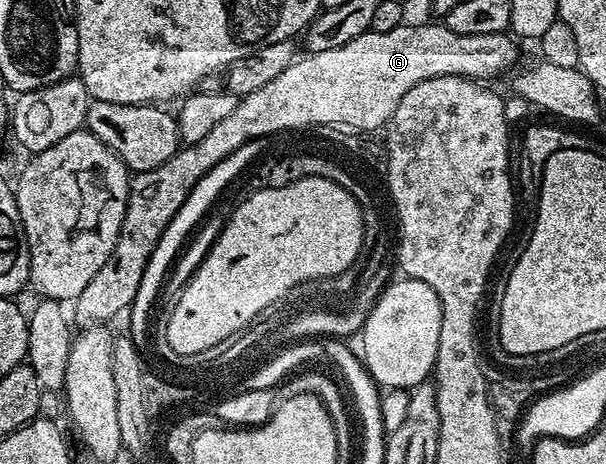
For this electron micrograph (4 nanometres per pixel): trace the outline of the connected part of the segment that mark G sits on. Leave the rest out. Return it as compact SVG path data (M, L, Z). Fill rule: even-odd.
M403 23L395 27L395 31L364 33L351 39L351 43L343 43L343 47L335 47L331 51L306 52L298 56L297 60L291 63L291 67L283 71L283 75L279 75L264 87L259 87L259 91L251 91L251 95L240 98L235 111L231 111L231 115L221 120L204 139L199 139L199 143L178 149L174 157L163 163L163 167L155 167L151 171L136 174L129 182L127 211L123 215L123 227L115 243L115 251L111 251L111 259L103 263L103 267L94 275L91 283L87 283L87 287L83 287L83 291L77 296L75 302L77 310L72 310L72 320L76 324L78 321L78 326L81 327L104 325L112 322L112 317L119 316L121 312L124 314L130 308L155 245L159 243L160 236L166 231L167 225L182 207L184 200L191 194L192 188L217 163L226 159L233 151L238 151L239 147L243 147L248 141L269 139L274 135L288 134L290 131L310 131L320 126L336 126L346 131L367 131L363 129L381 131L388 125L391 115L395 115L399 99L403 99L403 95L407 95L407 91L411 91L415 83L423 83L423 79L467 77L470 81L489 83L492 82L492 77L505 72L508 74L518 64L516 63L518 42L508 32L495 35L459 35L448 29L444 23L409 24Z

